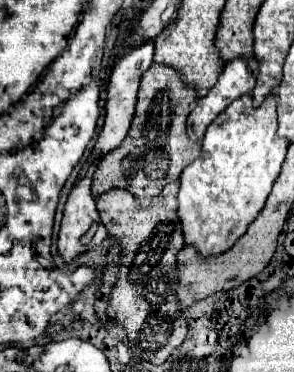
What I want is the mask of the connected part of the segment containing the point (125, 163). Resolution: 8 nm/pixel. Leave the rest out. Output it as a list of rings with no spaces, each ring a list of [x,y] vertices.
[[[152,64],[140,80],[132,128],[126,140],[104,160],[100,160],[92,180],[92,194],[100,196],[110,188],[124,188],[144,206],[150,206],[154,198],[160,198],[162,188],[170,182],[176,182],[184,166],[192,164],[200,156],[200,144],[194,144],[188,138],[186,128],[188,114],[194,106],[196,92],[184,86],[178,72],[162,64]]]

